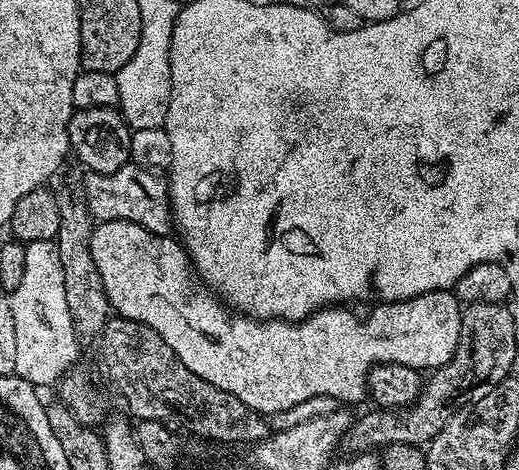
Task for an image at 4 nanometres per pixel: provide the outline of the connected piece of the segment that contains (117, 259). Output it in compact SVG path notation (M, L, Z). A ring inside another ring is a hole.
M116 219L94 226L89 248L95 259L95 269L99 269L99 277L103 277L109 306L120 318L139 321L155 329L191 373L231 392L243 401L243 405L266 417L292 409L313 397L333 398L341 405L360 404L359 371L368 376L376 363L394 363L397 360L397 333L407 331L409 327L461 327L463 307L452 290L428 291L407 301L381 303L362 319L352 315L349 312L352 310L334 305L297 322L284 319L258 321L240 313L234 314L208 287L198 282L189 254L176 238L156 235L143 229L143 225ZM345 327L355 327L355 333L345 337Z

